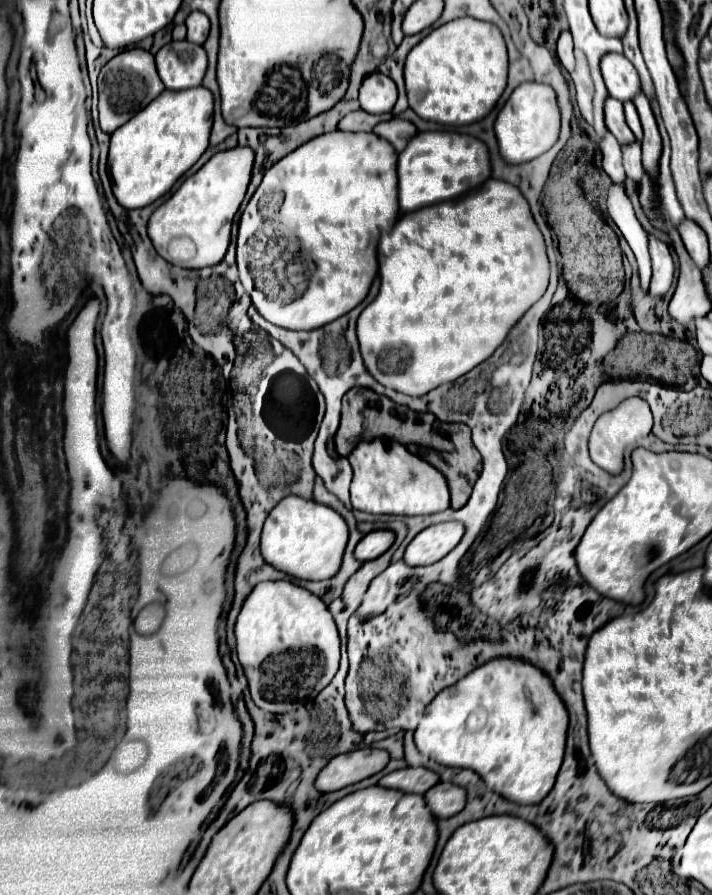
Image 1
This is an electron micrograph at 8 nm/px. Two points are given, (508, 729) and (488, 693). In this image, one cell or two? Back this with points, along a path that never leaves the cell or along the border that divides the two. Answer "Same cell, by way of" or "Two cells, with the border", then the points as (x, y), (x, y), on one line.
Same cell, by way of (510, 728)

